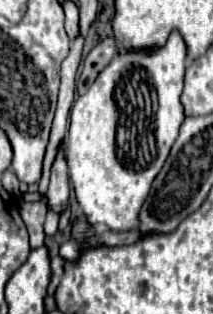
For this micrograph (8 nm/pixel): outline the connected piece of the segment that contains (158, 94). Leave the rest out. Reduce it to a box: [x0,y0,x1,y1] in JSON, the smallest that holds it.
[67,30,187,232]

